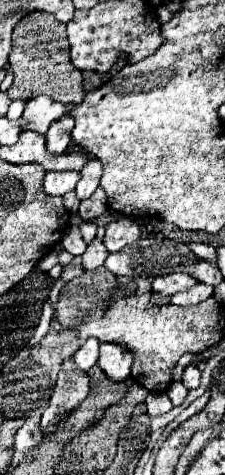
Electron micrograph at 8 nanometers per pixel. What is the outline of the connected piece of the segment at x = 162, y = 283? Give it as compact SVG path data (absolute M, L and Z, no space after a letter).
M170 273L170 275L162 275L162 277L154 279L152 291L158 291L162 295L172 297L174 293L192 287L194 283L196 283L196 279L190 277L190 275L186 275L186 273Z

